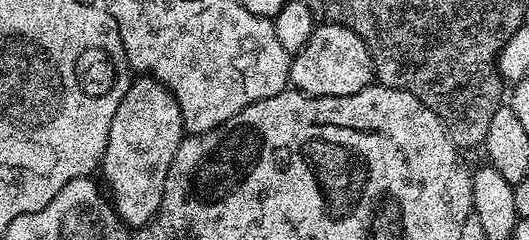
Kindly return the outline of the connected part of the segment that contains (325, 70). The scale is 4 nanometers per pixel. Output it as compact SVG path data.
M339 24L314 25L311 40L303 44L289 64L289 86L312 98L323 96L351 96L374 81L373 61L367 44L351 28Z

